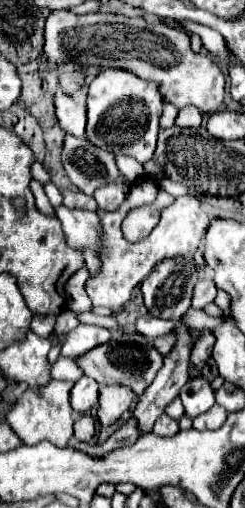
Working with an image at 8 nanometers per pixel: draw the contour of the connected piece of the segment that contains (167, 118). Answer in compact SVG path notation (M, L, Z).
M171 103L163 105L163 115L161 115L161 127L173 127L177 117L177 109Z

